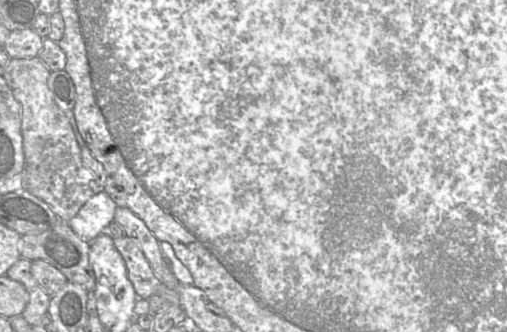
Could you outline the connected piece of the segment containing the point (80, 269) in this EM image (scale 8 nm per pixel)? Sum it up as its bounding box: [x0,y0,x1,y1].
[20,219,95,292]

